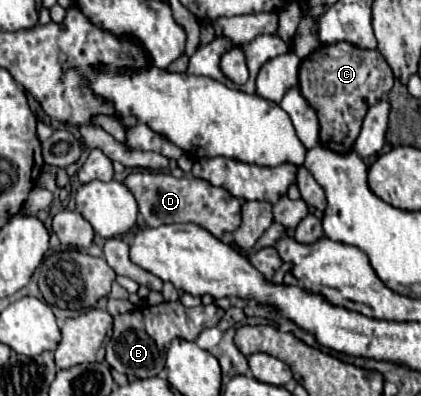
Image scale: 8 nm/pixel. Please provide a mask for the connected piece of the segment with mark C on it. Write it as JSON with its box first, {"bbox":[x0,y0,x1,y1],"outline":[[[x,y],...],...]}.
{"bbox":[300,42,394,154],"outline":[[[350,42],[322,44],[300,64],[300,92],[320,120],[320,146],[348,154],[360,134],[366,110],[394,84],[392,70],[380,50],[362,50]]]}

